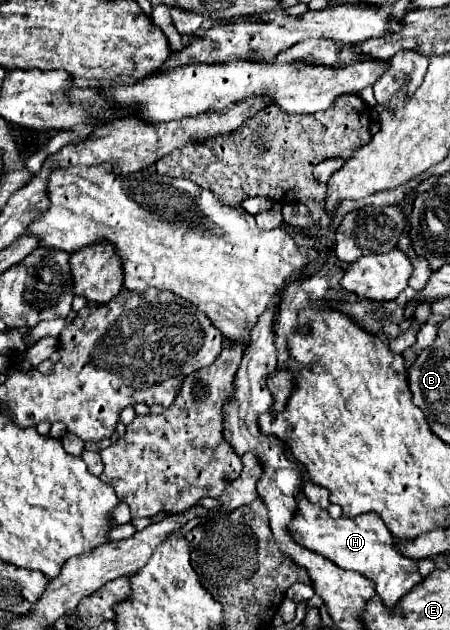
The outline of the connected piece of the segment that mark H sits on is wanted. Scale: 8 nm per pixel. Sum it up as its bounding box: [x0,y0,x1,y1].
[287,494,423,608]

